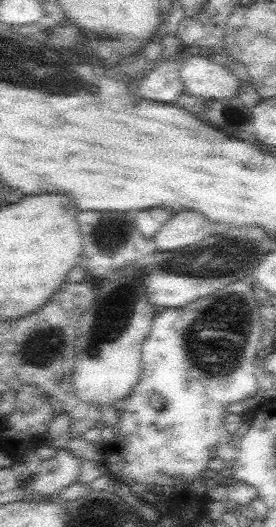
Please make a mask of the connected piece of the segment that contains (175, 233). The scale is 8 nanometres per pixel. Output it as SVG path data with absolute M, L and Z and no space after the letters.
M180 211L174 213L152 239L158 251L168 253L194 247L196 243L202 243L202 239L206 237L210 237L208 219L192 211Z

